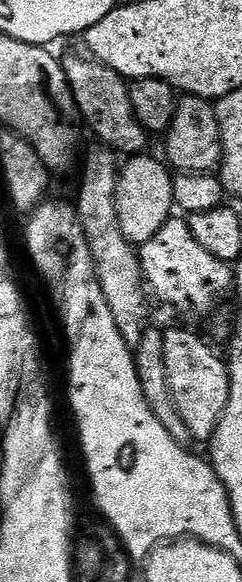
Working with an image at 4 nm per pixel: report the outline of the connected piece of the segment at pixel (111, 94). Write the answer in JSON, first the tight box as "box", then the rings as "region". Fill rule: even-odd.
{"box":[62,56,149,156],"region":[[[90,56],[83,58],[62,59],[63,71],[67,83],[71,86],[71,93],[75,96],[75,107],[79,110],[79,117],[84,123],[91,125],[102,145],[118,152],[123,156],[139,156],[149,141],[146,130],[140,126],[135,118],[131,104],[131,91],[128,83],[117,72],[108,66],[103,66]]]}

